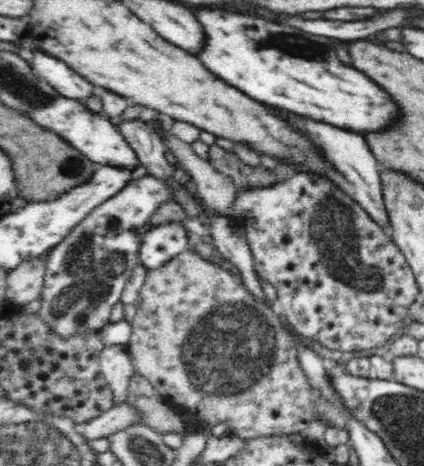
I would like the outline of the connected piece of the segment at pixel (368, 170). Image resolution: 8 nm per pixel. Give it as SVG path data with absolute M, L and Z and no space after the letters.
M278 111L280 115L284 115L290 123L294 123L304 135L308 135L308 139L312 143L316 143L318 149L322 149L322 153L326 155L326 159L354 185L354 187L348 187L354 189L356 197L358 197L358 203L360 207L364 207L367 214L379 224L381 229L391 235L391 226L388 221L388 210L384 206L384 196L382 193L381 166L374 159L374 155L370 153L368 149L368 143L362 135L356 135L356 133L348 133L344 129L338 129L334 125L328 125L328 123L318 123L318 121L312 121L312 119L306 119L306 117L298 117L294 113L286 113L286 111Z

